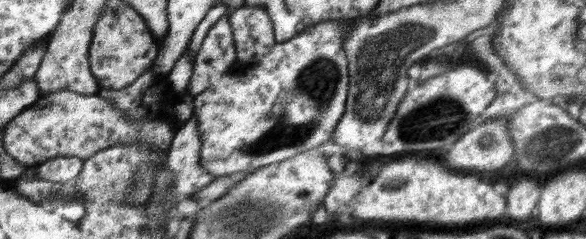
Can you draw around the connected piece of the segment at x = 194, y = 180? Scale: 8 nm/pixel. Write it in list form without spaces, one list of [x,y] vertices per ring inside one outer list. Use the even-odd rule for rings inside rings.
[[[193,118],[181,124],[169,144],[165,162],[175,174],[175,192],[180,200],[192,196],[214,180],[215,176],[200,164],[201,144],[199,124]]]

